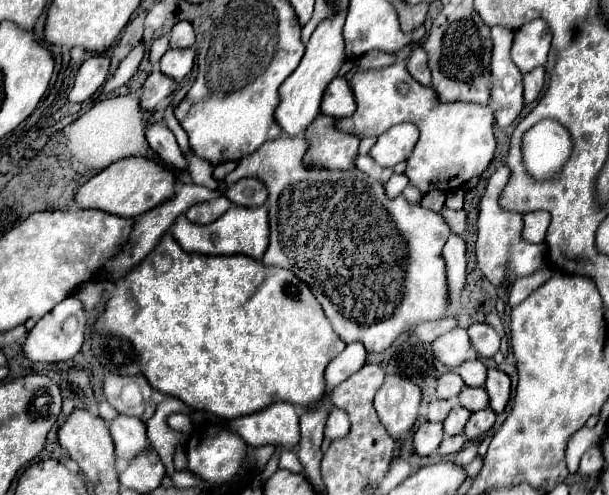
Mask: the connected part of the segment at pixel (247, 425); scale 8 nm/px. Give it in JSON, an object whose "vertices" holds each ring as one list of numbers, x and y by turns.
{"vertices":[[275,402,255,414,229,420,229,428,249,446,281,444,295,448,299,442,299,416,291,402]]}

